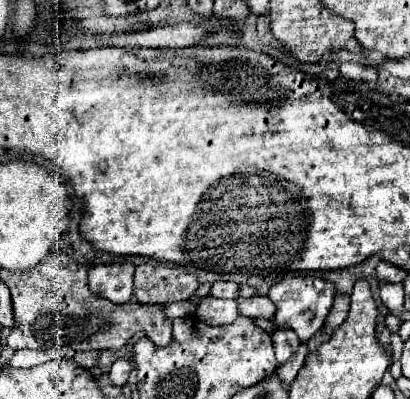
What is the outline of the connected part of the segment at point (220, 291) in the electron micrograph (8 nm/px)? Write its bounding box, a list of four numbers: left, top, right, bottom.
[211,282,239,300]

